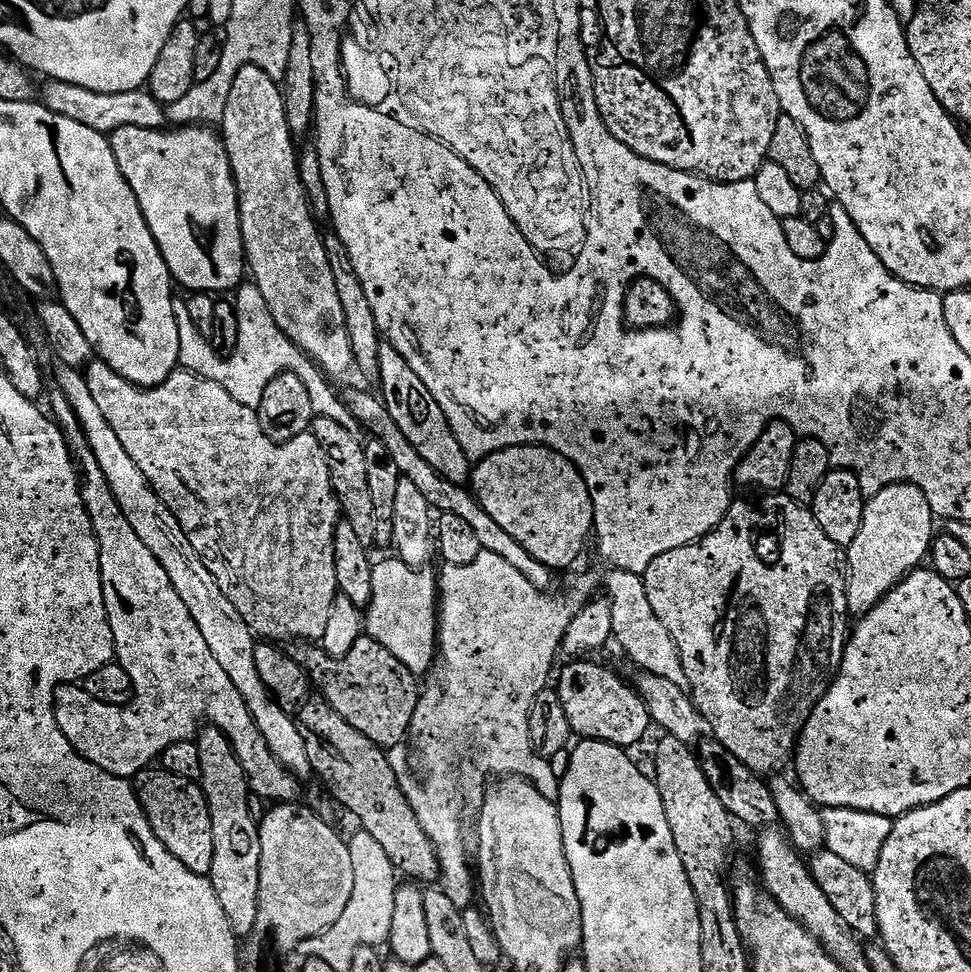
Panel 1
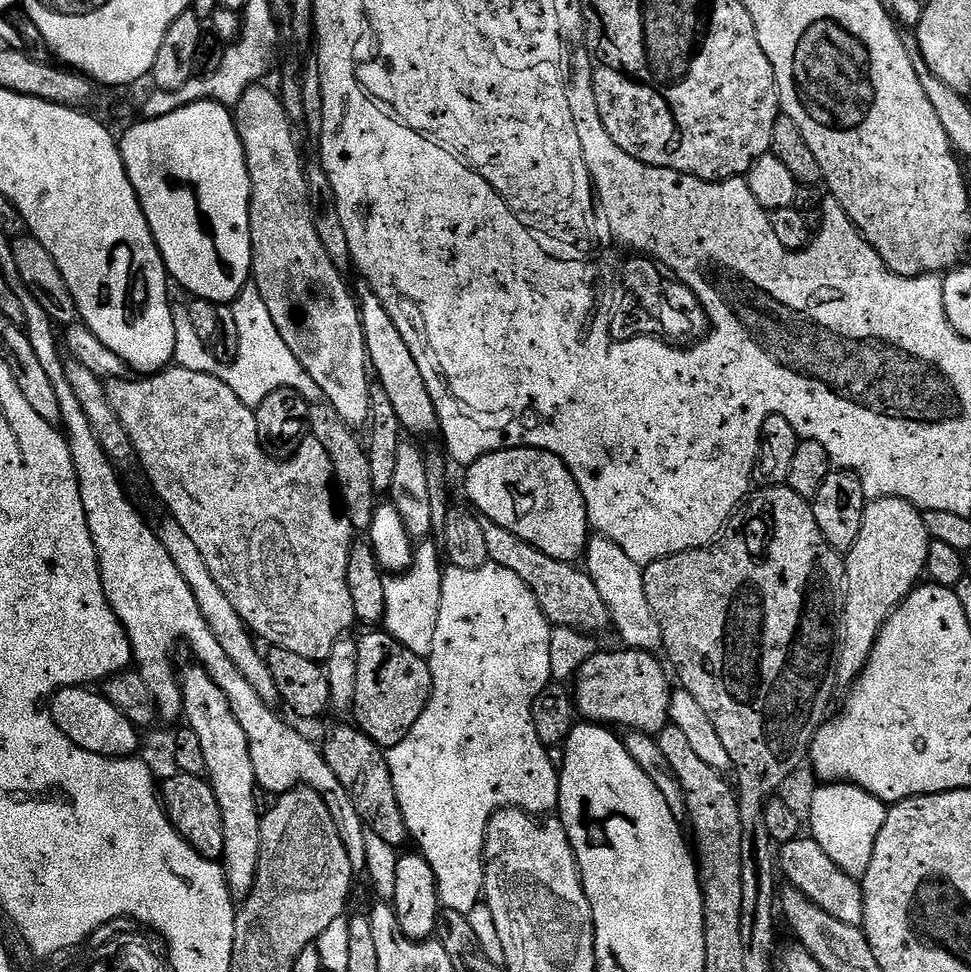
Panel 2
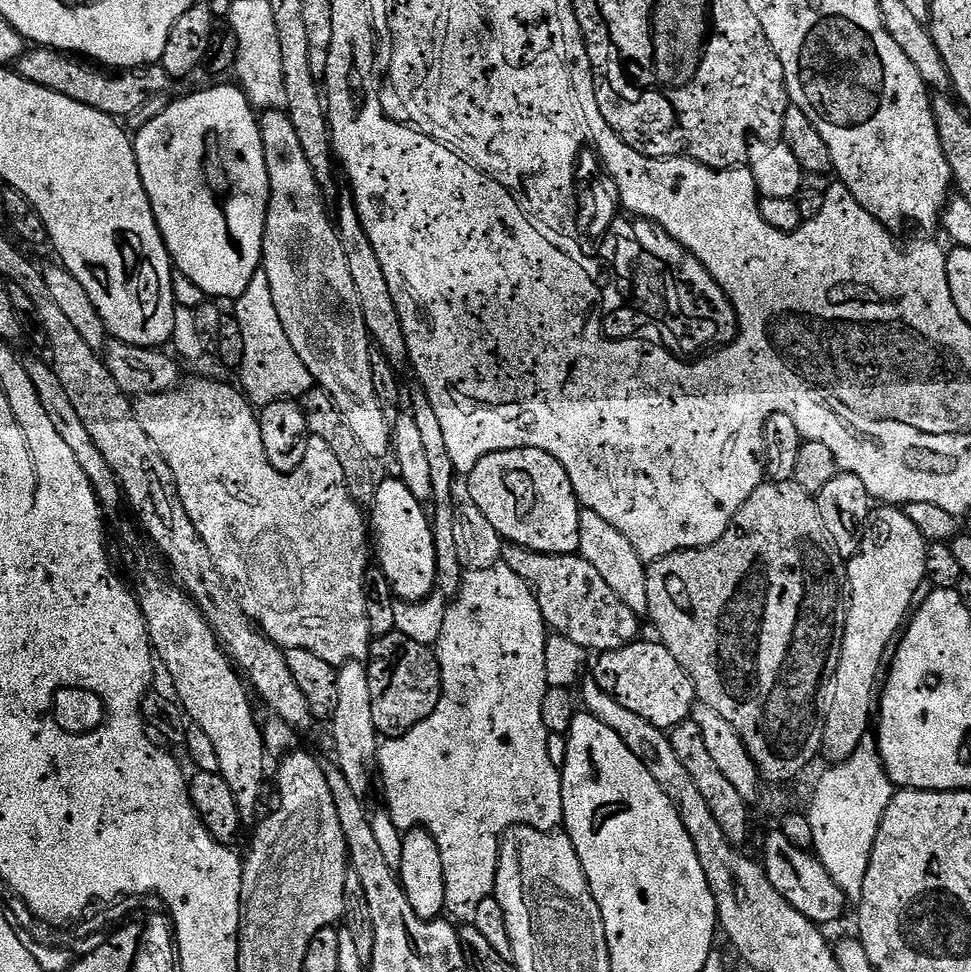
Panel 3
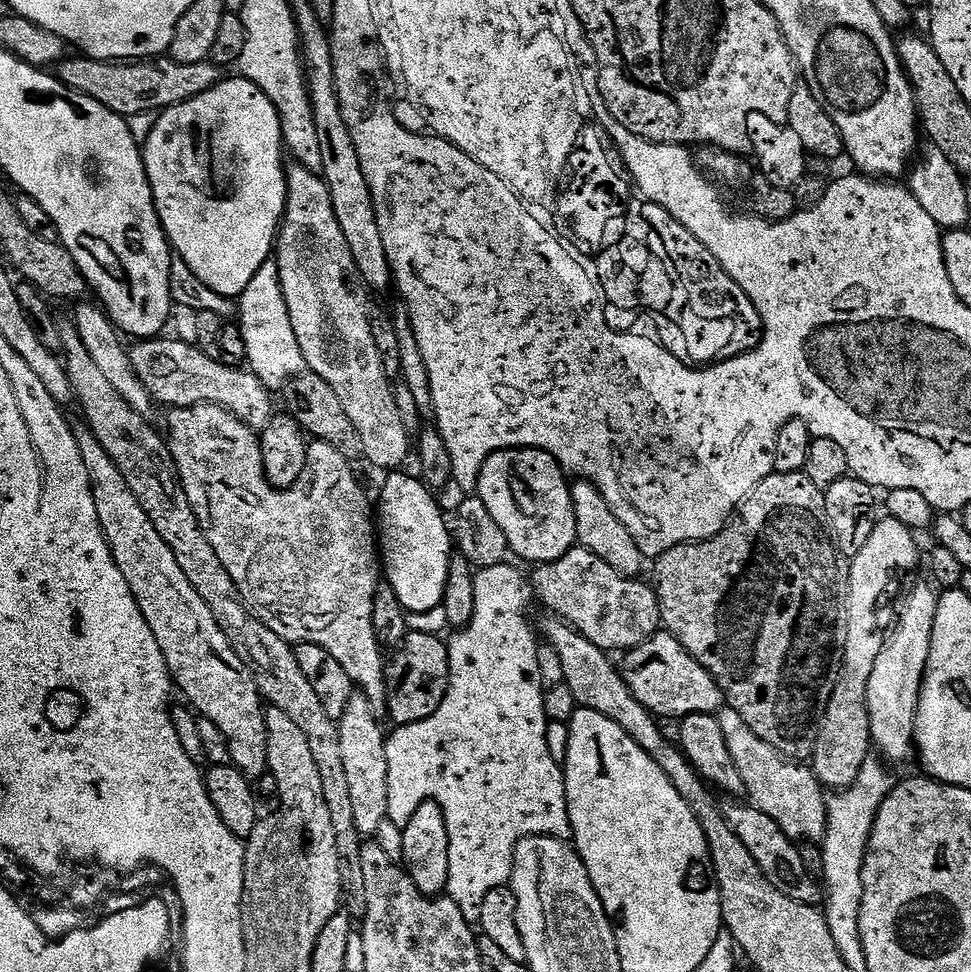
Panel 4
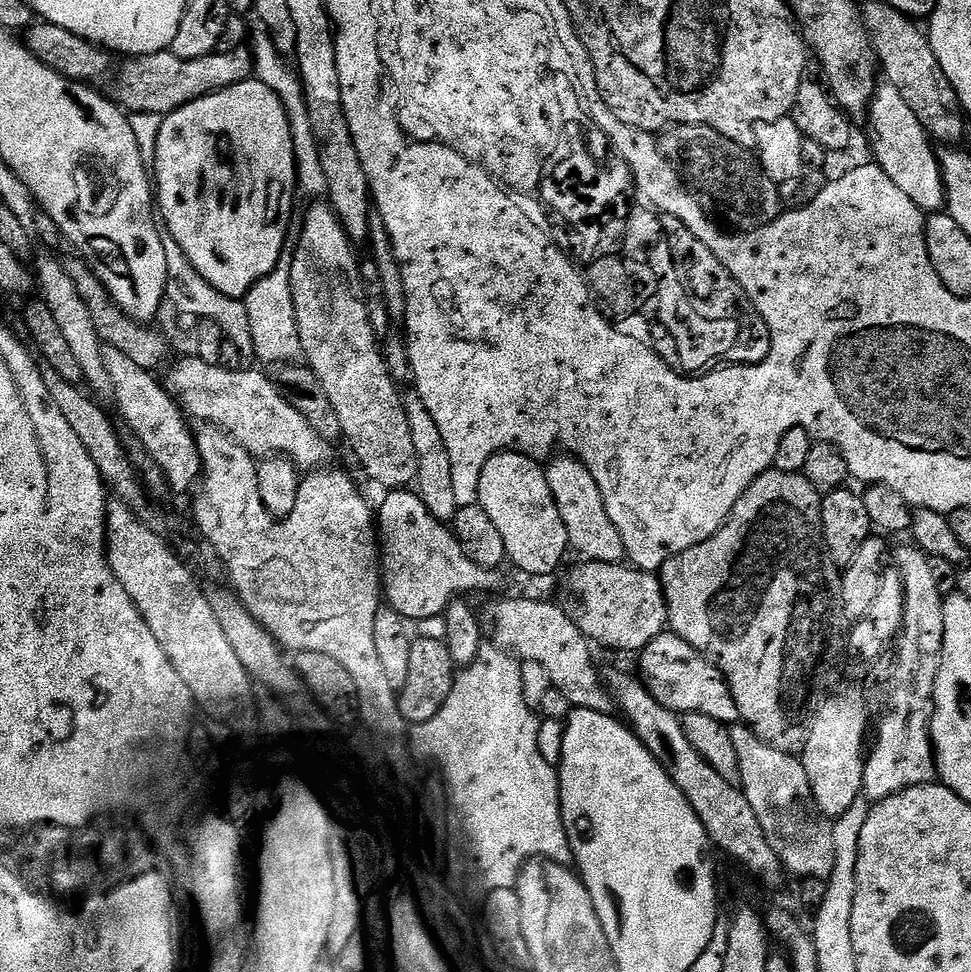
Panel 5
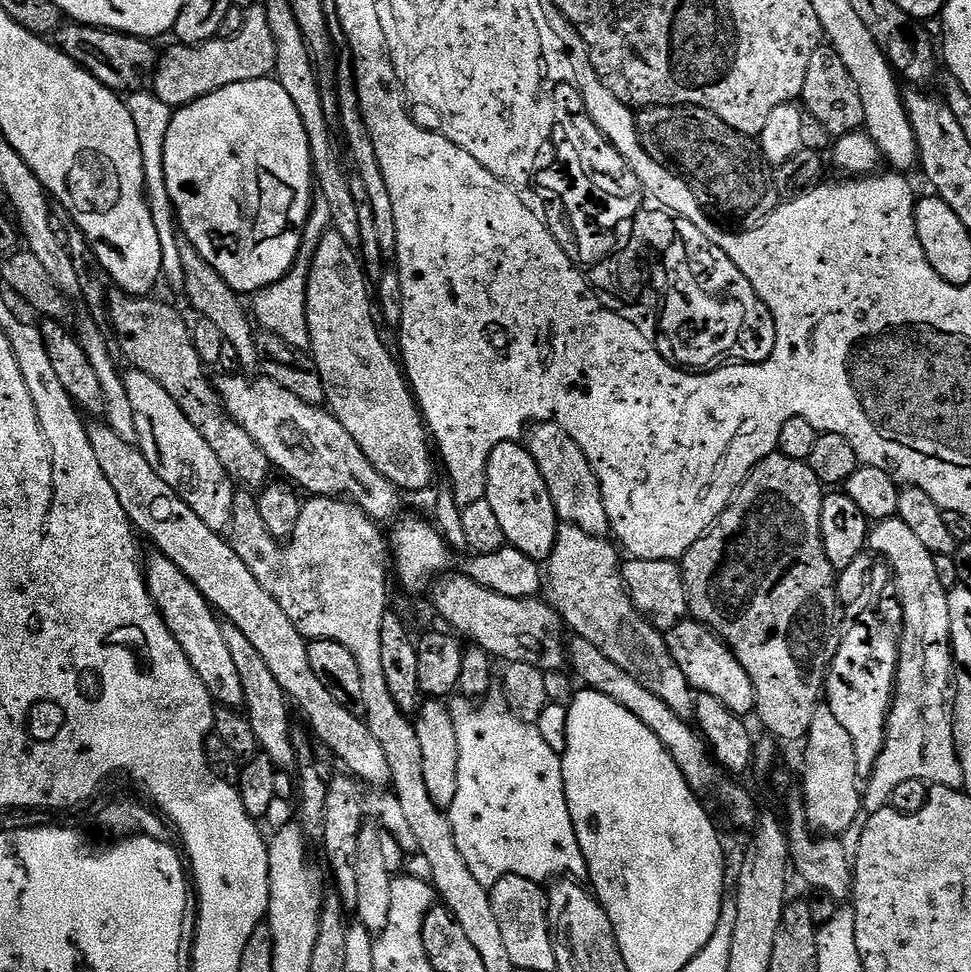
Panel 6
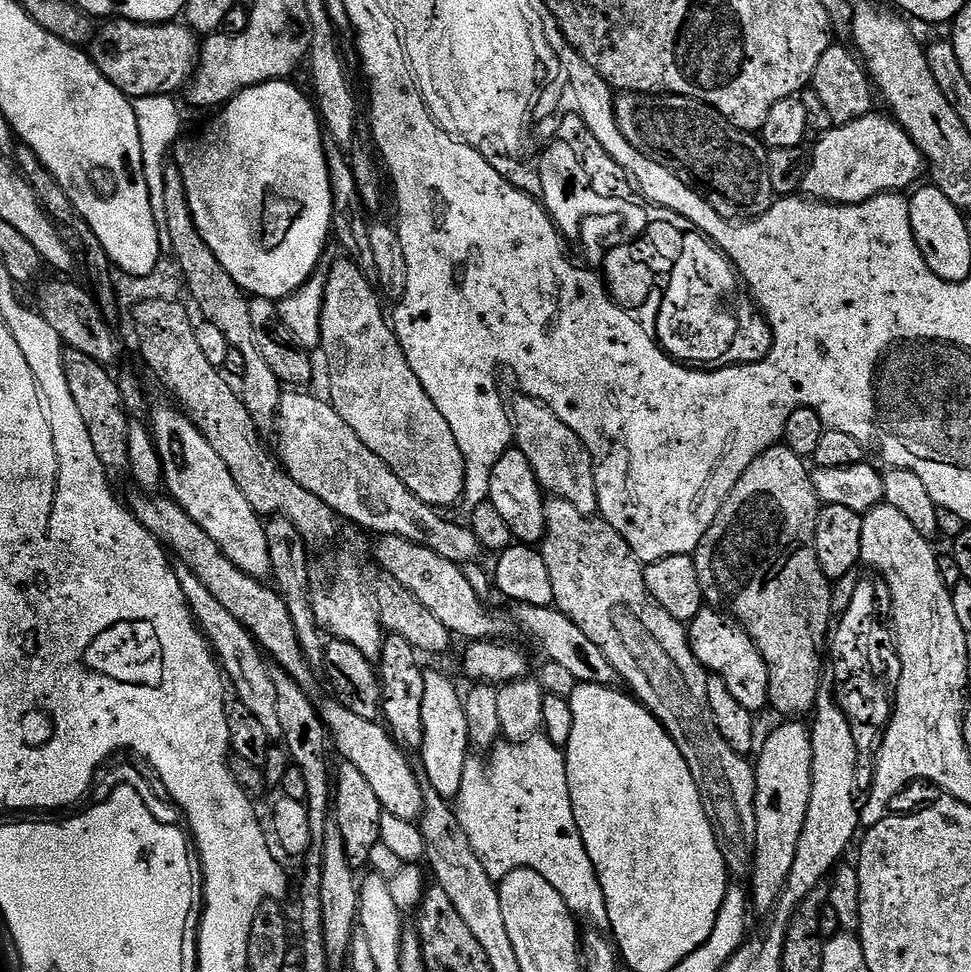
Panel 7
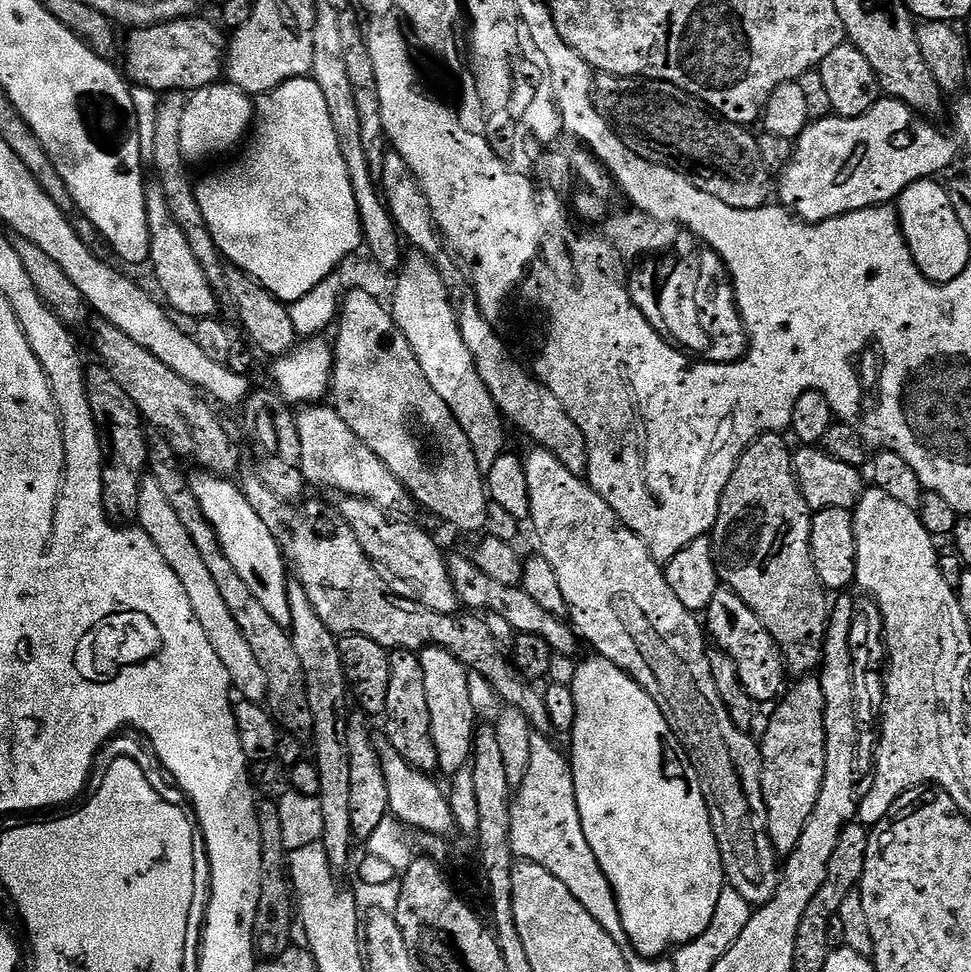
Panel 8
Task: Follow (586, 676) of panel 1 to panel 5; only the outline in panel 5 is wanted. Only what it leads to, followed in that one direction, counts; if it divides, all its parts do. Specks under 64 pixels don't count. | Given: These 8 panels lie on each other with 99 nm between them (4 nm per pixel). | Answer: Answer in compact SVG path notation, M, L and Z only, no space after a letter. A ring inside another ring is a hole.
M665 630L658 638L654 638L639 653L640 669L638 675L644 684L672 712L683 714L697 712L710 714L718 722L729 726L741 723L738 702L728 685L728 679L715 668L690 642L686 642L671 630Z

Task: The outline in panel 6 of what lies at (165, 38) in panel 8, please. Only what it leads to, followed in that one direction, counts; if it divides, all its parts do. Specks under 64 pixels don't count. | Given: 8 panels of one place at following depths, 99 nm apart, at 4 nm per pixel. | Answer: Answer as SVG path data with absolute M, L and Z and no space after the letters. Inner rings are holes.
M75 22L65 23L58 33L58 46L61 50L74 62L78 62L78 66L94 74L102 86L117 94L141 91L156 75L158 51L154 45L152 40L144 40L141 36Z

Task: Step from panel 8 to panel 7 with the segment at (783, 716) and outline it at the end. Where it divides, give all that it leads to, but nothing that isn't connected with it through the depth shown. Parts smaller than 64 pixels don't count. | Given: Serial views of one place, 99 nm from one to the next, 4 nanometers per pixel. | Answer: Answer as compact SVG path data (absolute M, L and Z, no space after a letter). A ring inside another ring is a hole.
M796 718L780 723L784 724L778 725L765 740L763 737L758 748L760 757L754 760L758 838L750 873L750 904L755 911L757 908L764 914L775 908L784 892L786 878L790 878L794 854L798 854L798 838L802 838L812 797L814 750L811 727Z

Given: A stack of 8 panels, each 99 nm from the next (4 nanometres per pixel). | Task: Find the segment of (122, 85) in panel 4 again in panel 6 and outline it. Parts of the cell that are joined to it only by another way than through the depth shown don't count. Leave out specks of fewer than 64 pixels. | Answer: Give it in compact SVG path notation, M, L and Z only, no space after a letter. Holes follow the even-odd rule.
M262 6L247 9L244 29L232 40L217 38L205 44L173 45L157 59L156 75L150 81L151 91L173 110L198 102L223 87L247 80L267 80L275 73L274 37Z

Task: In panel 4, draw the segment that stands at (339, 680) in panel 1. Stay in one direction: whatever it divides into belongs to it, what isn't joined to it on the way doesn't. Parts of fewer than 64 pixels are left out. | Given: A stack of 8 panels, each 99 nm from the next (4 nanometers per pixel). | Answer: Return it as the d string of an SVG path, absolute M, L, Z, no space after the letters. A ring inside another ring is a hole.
M409 631L404 638L401 647L395 649L396 656L387 661L384 670L384 682L386 684L386 716L393 720L393 725L403 726L413 724L414 722L422 722L426 718L430 718L430 714L434 714L434 710L438 710L438 706L442 706L442 698L446 698L448 693L448 679L450 678L450 662L448 661L447 643L439 635L431 636L425 632Z

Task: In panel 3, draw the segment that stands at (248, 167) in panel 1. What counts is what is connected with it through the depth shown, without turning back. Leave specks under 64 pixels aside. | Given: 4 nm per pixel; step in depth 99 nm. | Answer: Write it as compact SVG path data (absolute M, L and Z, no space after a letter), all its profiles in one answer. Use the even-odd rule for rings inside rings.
M265 111L259 117L260 134L262 136L262 154L266 154L266 174L270 180L270 202L268 203L268 213L266 214L266 230L264 231L264 241L262 242L262 271L266 274L266 282L270 282L270 294L274 298L274 310L278 310L278 322L282 322L282 330L286 330L286 338L290 338L290 346L294 346L294 354L302 358L306 370L310 370L313 381L324 391L330 394L330 398L338 406L346 426L350 426L350 431L354 438L358 438L358 446L368 455L369 461L377 462L385 455L389 455L392 446L392 427L384 414L384 406L379 398L374 394L374 382L370 378L370 354L373 345L370 343L366 318L362 318L362 302L358 302L358 290L354 286L354 277L350 275L350 262L346 262L346 254L342 254L342 242L340 234L336 231L333 217L324 207L326 201L320 195L320 187L314 178L314 170L310 170L310 162L306 162L306 153L298 143L298 134L294 134L294 126L290 126L290 118L287 111Z

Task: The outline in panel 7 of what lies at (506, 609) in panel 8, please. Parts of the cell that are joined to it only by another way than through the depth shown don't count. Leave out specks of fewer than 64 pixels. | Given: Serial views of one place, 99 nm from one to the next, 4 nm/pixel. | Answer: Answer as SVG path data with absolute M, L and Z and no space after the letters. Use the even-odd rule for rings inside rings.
M516 604L516 620L524 632L529 632L540 643L540 648L545 652L547 659L567 668L574 678L581 684L606 684L609 686L617 683L618 677L614 666L610 666L610 658L566 618L555 606L534 606L533 604Z

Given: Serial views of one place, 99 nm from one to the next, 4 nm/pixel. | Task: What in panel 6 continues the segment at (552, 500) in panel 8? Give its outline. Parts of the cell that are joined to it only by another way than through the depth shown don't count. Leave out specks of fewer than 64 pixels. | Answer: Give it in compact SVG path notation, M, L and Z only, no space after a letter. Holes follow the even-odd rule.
M561 523L556 529L554 550L546 561L546 592L547 588L547 599L569 633L598 646L610 662L622 666L630 678L638 678L638 682L666 702L674 714L688 718L695 713L697 693L686 674L682 674L678 662L674 662L665 633L654 627L628 597L622 556L611 539L586 534L586 530L578 530L578 526Z

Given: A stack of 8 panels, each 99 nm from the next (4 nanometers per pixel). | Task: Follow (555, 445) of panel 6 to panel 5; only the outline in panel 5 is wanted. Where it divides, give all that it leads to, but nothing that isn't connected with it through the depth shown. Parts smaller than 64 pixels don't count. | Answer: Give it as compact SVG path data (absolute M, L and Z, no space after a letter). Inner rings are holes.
M560 454L549 459L546 464L550 490L554 494L554 502L562 514L562 522L566 526L568 542L573 553L581 552L584 560L598 562L621 563L626 553L622 534L614 522L610 522L610 514L606 514L606 502L602 498L602 490L598 490L598 482L594 474L582 461L571 454Z

